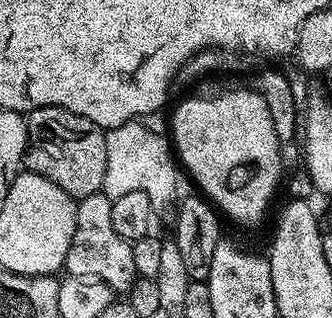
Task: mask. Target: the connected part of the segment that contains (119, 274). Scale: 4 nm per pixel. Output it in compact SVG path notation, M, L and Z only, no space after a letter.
M93 193L78 201L76 229L72 231L72 243L68 247L64 269L72 276L94 276L118 295L129 294L138 280L136 263L132 259L132 244L120 239L112 228L112 200L105 193Z

